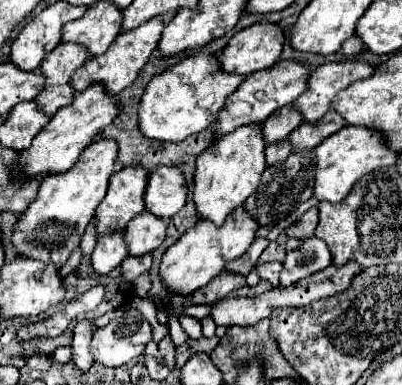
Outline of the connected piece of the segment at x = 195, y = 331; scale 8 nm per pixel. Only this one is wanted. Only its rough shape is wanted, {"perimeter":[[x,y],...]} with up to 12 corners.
{"perimeter":[[181,315],[179,322],[190,338],[202,336],[200,320]]}

